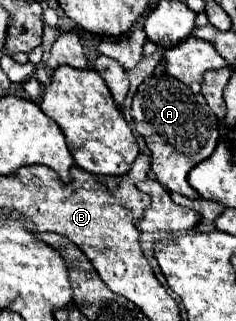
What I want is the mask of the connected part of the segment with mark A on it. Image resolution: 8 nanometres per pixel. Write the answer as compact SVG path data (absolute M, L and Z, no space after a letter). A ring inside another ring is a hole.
M169 73L153 75L145 79L135 97L131 117L135 129L145 139L151 149L151 169L155 179L169 191L181 193L185 197L199 197L199 193L189 185L189 171L207 159L219 141L219 121L215 113L209 109L201 93L193 93L187 85L171 77Z

